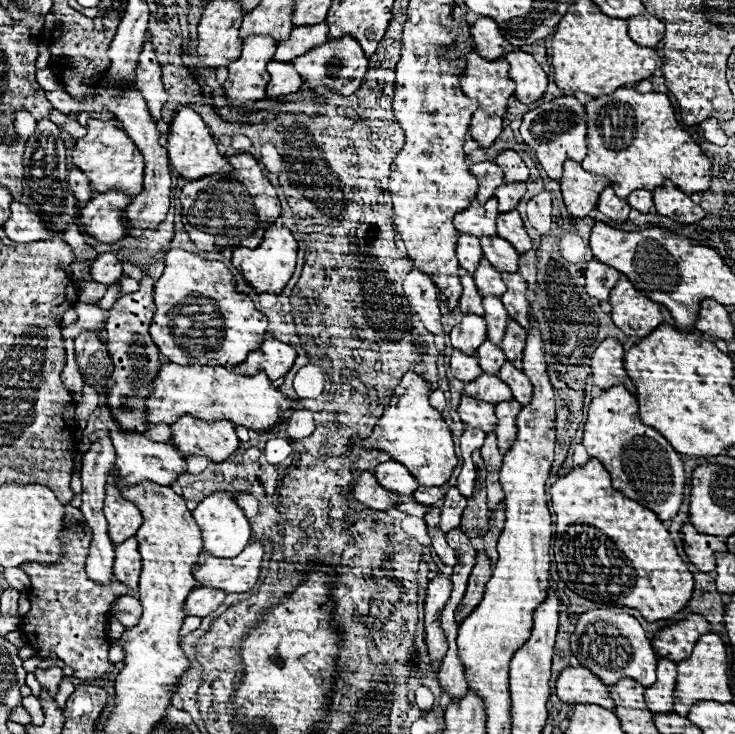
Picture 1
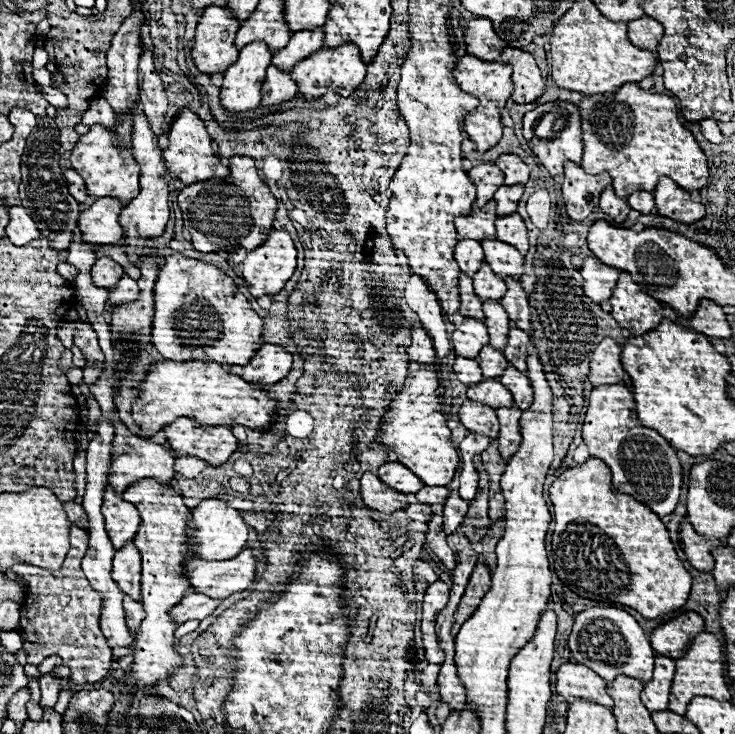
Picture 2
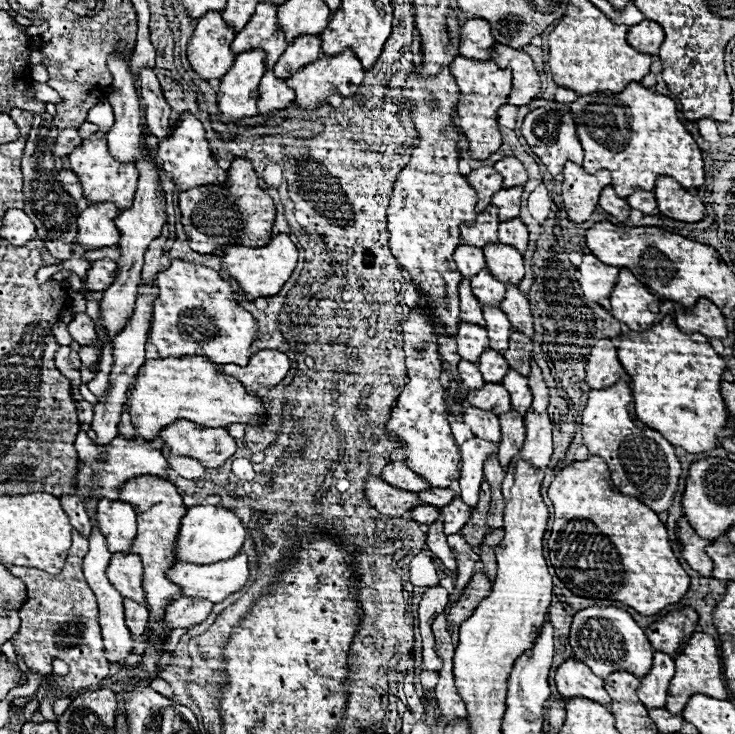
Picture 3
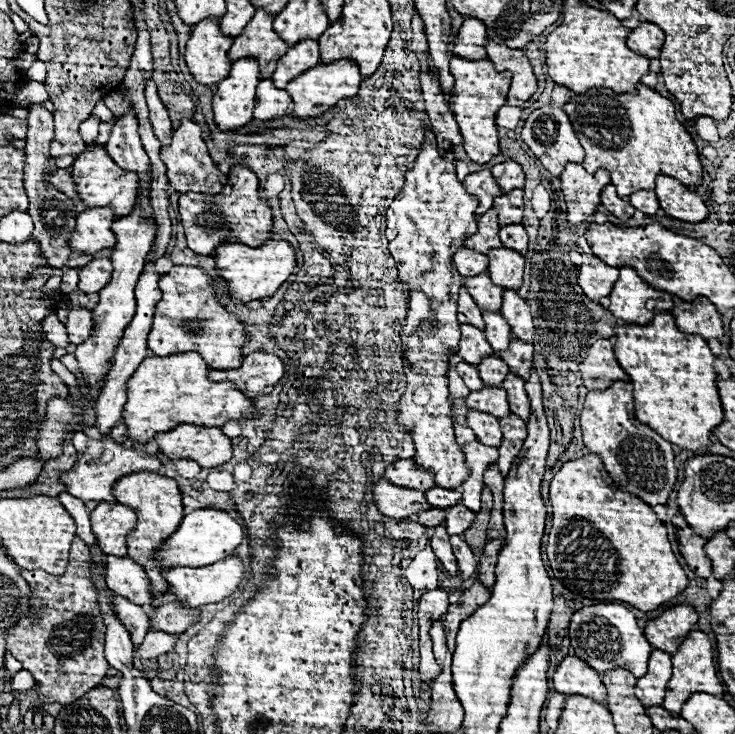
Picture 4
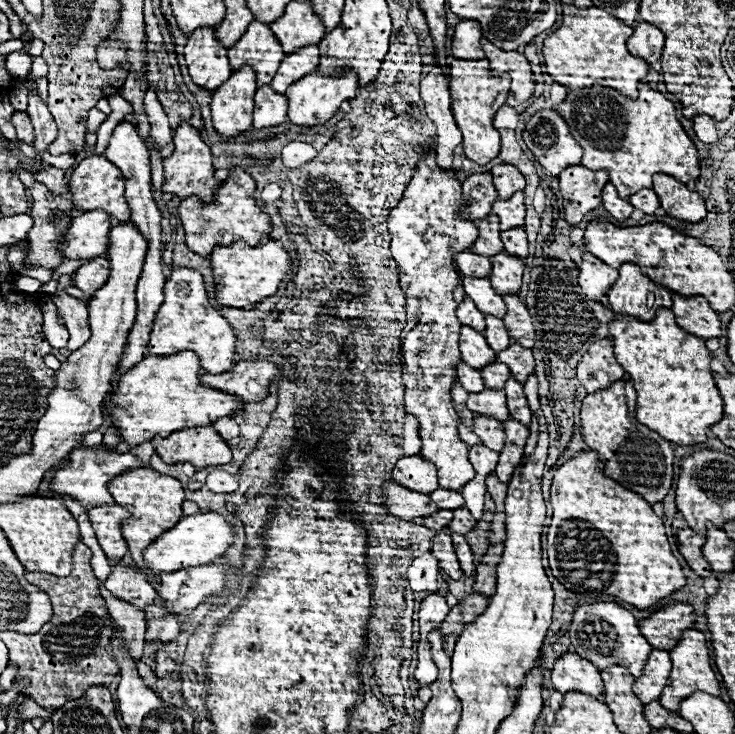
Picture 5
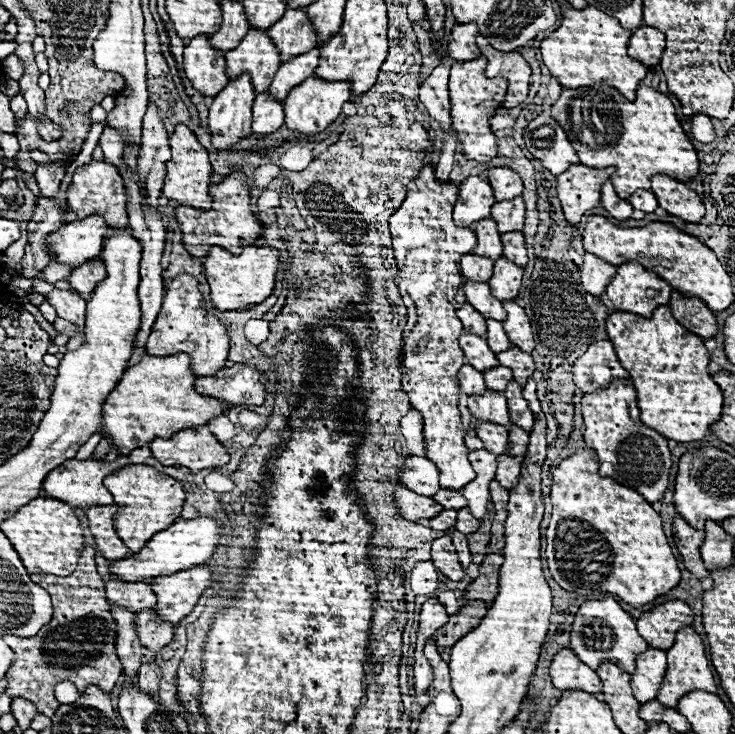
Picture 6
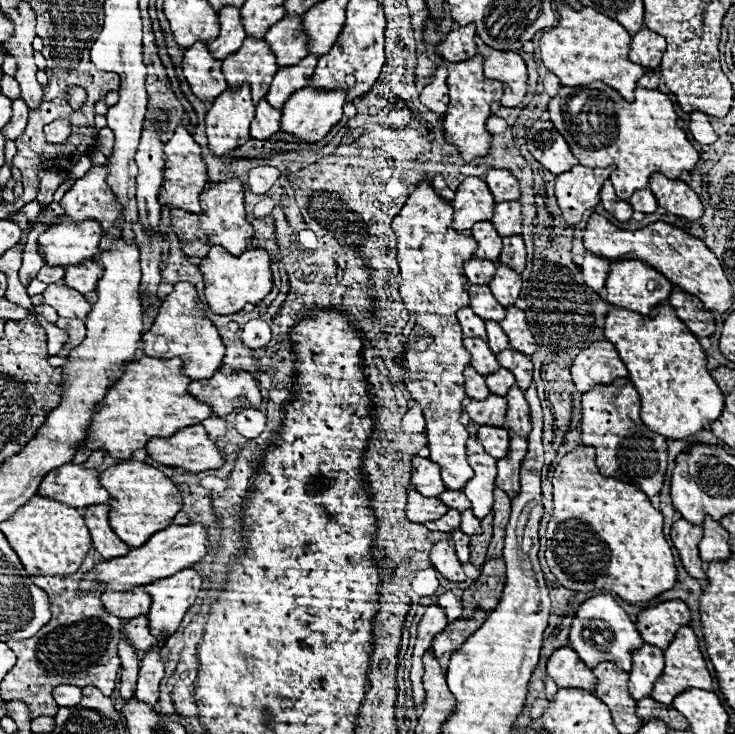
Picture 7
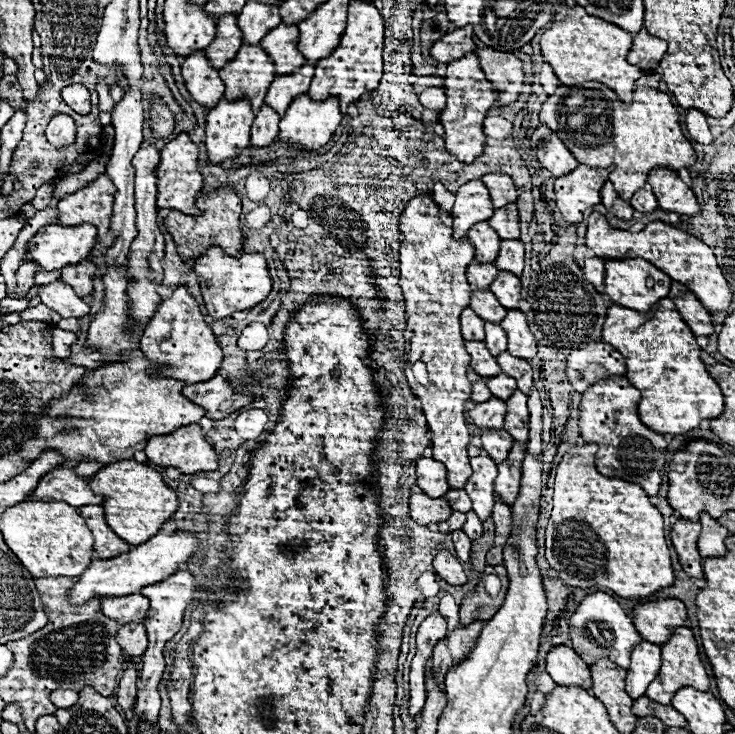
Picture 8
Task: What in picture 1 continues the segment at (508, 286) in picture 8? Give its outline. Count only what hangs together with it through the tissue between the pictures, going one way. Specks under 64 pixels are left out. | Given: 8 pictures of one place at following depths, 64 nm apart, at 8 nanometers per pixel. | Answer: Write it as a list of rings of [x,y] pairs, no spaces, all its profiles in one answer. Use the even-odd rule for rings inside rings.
[[[482,236],[480,238],[482,250],[484,250],[484,258],[498,270],[498,272],[518,272],[518,260],[520,254],[512,248],[510,242],[506,242],[504,238],[488,238]]]

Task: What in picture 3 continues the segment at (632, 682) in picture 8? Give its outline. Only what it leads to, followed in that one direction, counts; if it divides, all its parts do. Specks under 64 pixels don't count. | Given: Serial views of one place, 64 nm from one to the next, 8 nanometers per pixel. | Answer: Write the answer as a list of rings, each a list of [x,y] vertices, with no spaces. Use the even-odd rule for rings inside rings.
[[[654,652],[650,674],[640,680],[638,698],[646,708],[664,708],[668,684],[674,676],[674,660],[664,652]]]

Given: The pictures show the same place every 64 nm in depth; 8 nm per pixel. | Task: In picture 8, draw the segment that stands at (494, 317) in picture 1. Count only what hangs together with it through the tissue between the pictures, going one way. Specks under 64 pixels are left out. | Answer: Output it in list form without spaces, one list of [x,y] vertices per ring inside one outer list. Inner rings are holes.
[[[486,322],[484,324],[484,330],[486,330],[486,348],[490,350],[492,356],[498,356],[500,352],[506,350],[506,332],[500,328],[500,324],[492,324],[492,322]]]

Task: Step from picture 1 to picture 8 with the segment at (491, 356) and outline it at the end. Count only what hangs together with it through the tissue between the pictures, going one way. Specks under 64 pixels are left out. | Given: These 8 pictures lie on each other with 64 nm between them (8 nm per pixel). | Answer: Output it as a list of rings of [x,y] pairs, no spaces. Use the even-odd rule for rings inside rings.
[[[500,374],[494,378],[488,378],[488,388],[490,388],[492,396],[500,396],[502,400],[506,400],[516,390],[516,380],[512,380],[506,374]]]

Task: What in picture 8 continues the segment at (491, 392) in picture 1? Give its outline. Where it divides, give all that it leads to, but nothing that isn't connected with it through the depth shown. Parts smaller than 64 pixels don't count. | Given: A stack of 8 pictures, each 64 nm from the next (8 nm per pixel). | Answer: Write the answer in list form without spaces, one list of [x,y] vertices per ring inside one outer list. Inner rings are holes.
[[[490,398],[488,402],[476,404],[468,414],[480,430],[484,430],[484,428],[504,428],[506,402],[498,400],[498,398]]]

